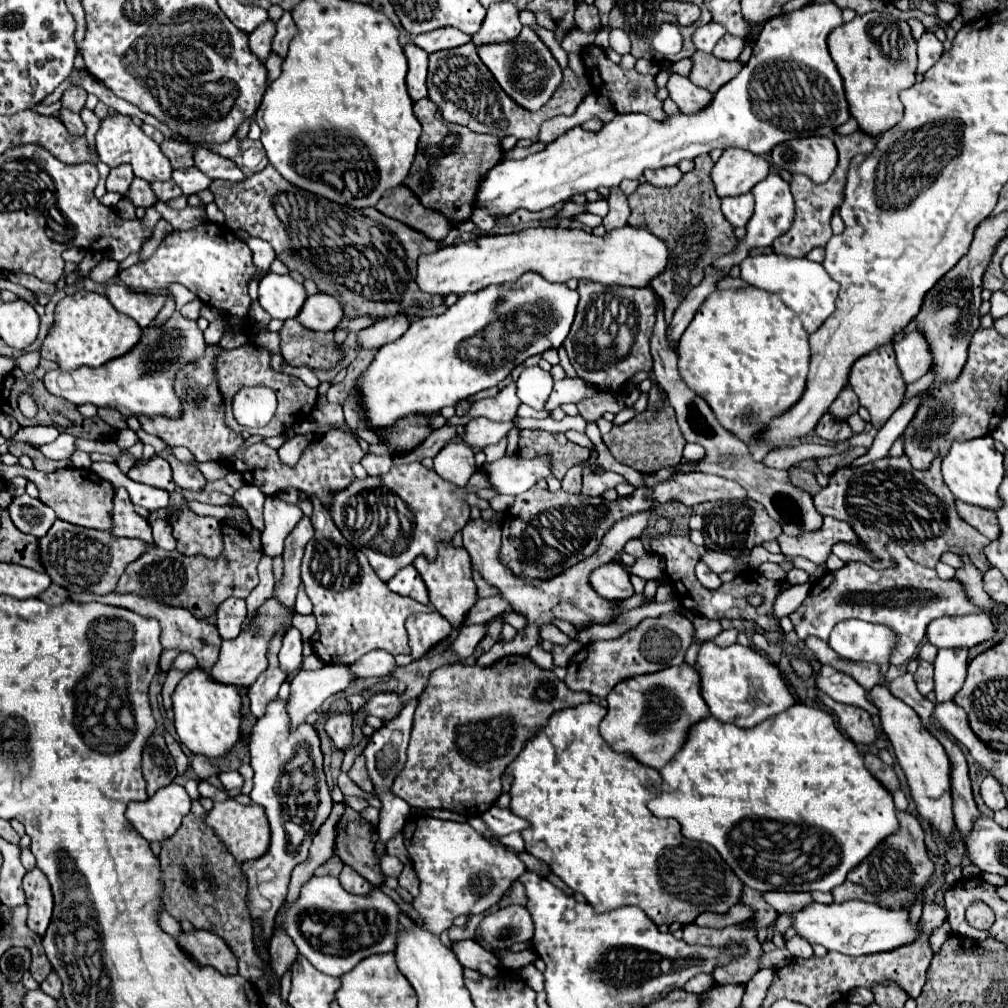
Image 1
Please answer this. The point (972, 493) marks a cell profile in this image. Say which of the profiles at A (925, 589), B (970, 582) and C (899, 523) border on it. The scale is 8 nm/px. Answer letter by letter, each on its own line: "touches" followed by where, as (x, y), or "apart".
A: apart
B: apart
C: touches (943, 480)

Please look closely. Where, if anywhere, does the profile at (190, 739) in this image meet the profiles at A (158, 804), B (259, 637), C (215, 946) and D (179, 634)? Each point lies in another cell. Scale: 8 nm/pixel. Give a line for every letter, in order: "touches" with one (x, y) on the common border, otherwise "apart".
A: apart
B: touches (221, 682)
C: apart
D: touches (203, 668)

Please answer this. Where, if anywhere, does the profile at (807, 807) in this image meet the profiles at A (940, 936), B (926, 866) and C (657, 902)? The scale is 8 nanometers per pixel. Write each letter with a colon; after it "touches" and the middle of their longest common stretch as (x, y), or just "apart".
A: apart
B: touches (877, 845)
C: touches (665, 817)

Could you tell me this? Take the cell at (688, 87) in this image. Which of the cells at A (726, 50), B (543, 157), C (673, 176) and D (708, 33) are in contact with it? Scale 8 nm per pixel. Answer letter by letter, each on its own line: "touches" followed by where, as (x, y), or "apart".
A: apart
B: touches (697, 109)
C: apart
D: apart

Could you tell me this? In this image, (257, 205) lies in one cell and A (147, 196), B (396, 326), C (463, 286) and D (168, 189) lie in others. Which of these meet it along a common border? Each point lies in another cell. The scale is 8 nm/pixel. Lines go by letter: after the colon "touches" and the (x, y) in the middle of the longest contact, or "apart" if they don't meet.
A: apart
B: touches (389, 317)
C: touches (416, 274)
D: apart

